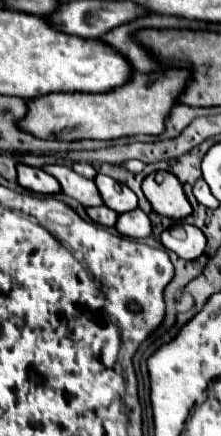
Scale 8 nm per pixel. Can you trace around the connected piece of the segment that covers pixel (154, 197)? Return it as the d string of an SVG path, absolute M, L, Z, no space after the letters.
M153 172L143 180L143 192L153 210L161 216L181 220L191 214L191 204L183 192L179 178L171 172Z

